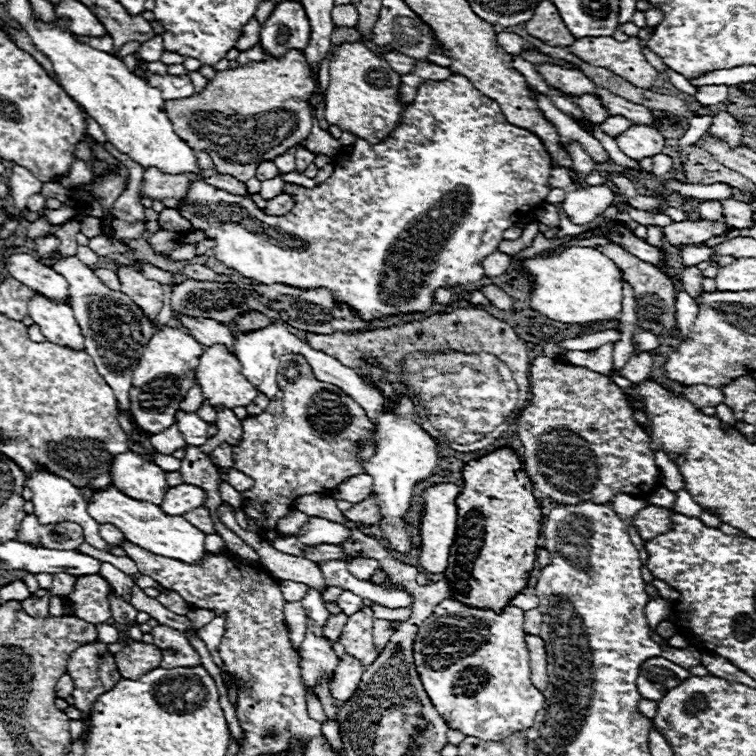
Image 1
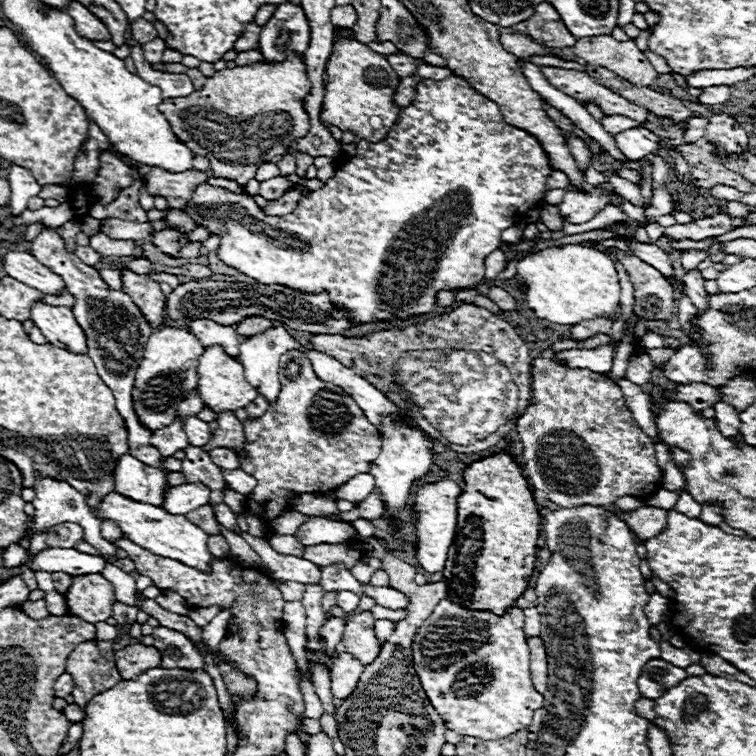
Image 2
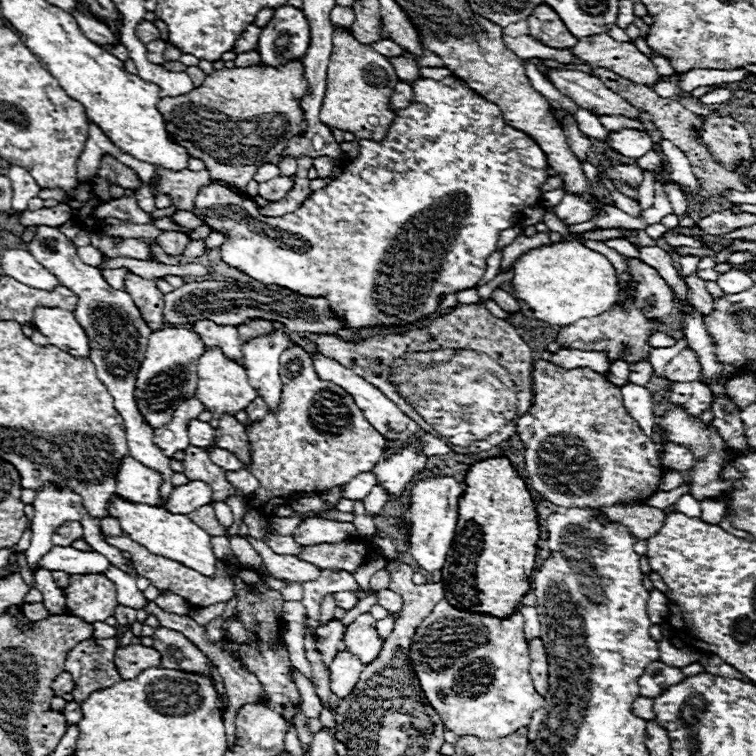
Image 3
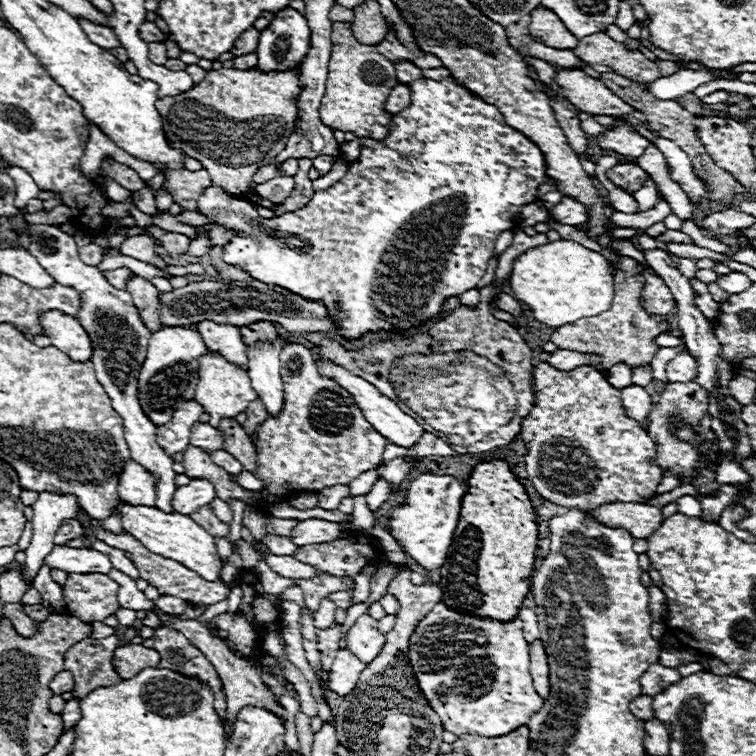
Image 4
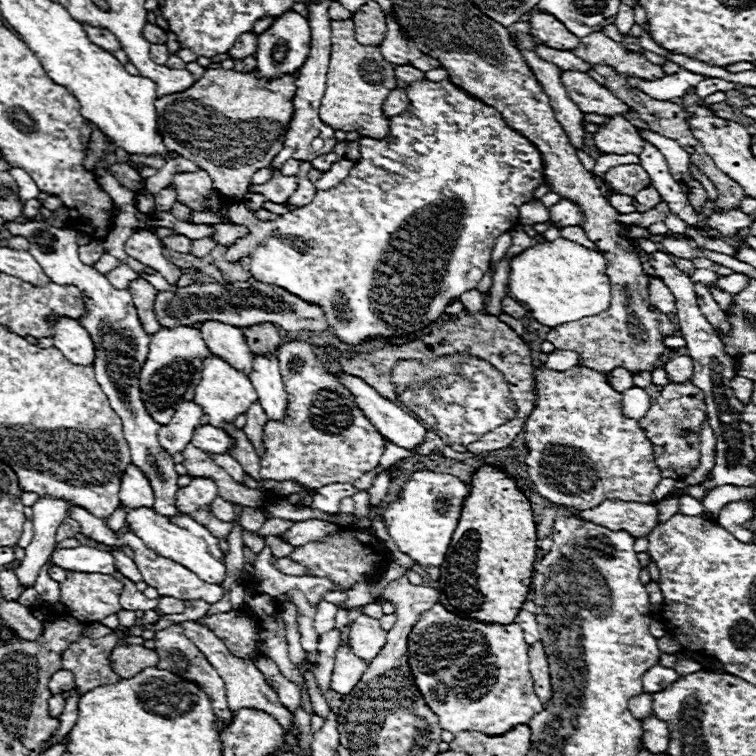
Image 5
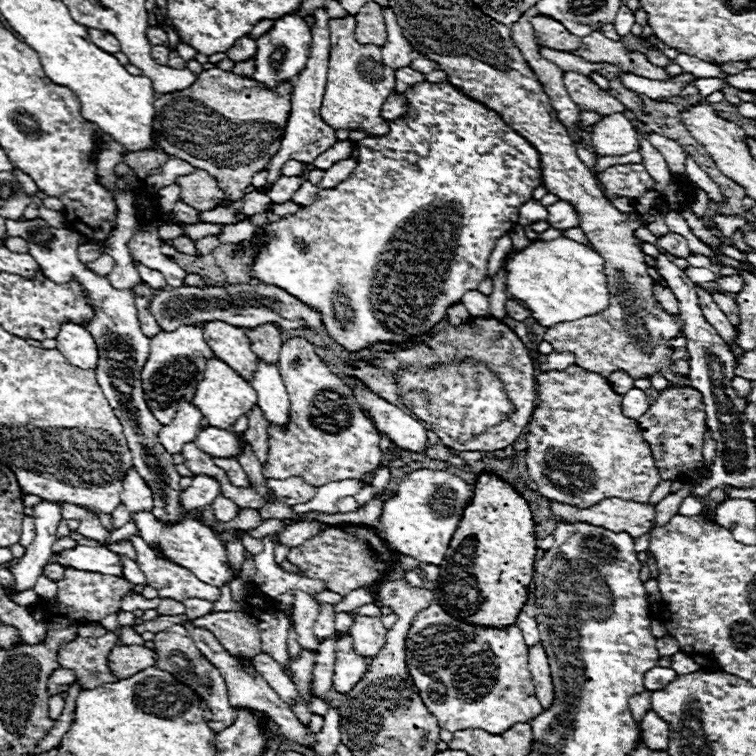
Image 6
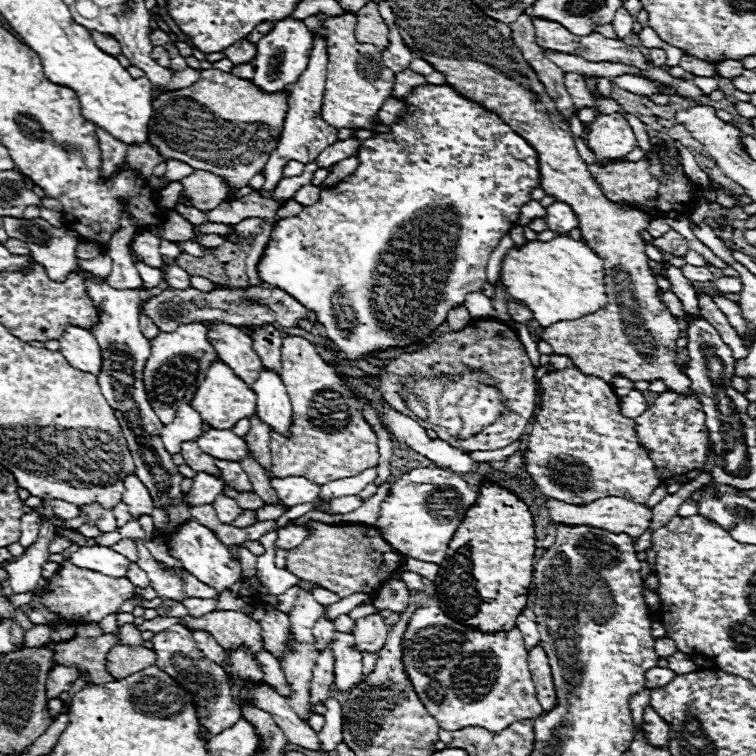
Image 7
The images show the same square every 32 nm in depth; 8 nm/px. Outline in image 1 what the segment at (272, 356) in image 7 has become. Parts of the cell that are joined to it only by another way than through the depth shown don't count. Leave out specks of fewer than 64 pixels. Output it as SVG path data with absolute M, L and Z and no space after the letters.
M244 312L244 314L240 314L238 318L236 318L236 324L238 324L238 328L242 328L242 330L258 330L258 328L264 328L266 324L270 324L272 320L266 316L266 314L262 314L262 312Z

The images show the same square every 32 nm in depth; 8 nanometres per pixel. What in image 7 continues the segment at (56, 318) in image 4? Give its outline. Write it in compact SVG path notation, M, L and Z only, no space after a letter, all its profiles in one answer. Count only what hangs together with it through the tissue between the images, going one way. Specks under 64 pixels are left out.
M66 326L60 342L60 352L74 368L82 368L84 372L100 372L100 348L94 336L80 326Z

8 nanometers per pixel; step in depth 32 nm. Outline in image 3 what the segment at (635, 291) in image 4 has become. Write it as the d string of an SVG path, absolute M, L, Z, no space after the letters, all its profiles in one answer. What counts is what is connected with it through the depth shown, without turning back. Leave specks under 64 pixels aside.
M634 300L632 304L628 304L628 310L622 308L622 304L616 304L616 308L612 312L604 312L602 316L596 316L596 318L586 318L586 320L578 320L570 326L566 326L558 336L556 336L556 342L560 344L568 344L568 348L578 348L578 350L608 350L610 354L610 362L614 362L622 348L628 346L628 352L626 352L626 362L636 362L644 356L650 354L650 346L646 346L646 338L650 334L654 334L658 328L652 324L652 320L648 320L646 316L642 316L636 306L634 306Z

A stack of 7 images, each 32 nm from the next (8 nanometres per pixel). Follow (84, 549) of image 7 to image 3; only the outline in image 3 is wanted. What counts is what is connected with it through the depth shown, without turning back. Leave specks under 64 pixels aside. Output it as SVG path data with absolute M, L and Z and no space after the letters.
M54 546L38 562L38 568L46 568L50 572L62 570L70 574L102 574L108 566L110 562L106 560L106 556L98 552L80 552L72 546L70 548Z

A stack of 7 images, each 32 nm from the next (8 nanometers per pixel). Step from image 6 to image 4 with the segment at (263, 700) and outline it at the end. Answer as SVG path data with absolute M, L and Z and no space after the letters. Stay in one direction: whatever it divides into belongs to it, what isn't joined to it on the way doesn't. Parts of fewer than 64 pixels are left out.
M152 606L150 610L158 614L158 618L160 618L160 622L162 622L164 626L182 632L190 642L194 642L194 646L196 646L198 650L202 650L202 654L204 654L204 656L210 660L210 664L216 668L218 676L222 678L224 692L226 692L226 710L228 710L228 714L226 714L226 720L224 720L224 730L226 730L227 735L230 735L232 730L234 730L234 720L236 720L238 710L244 708L246 704L258 704L258 706L262 706L262 708L270 708L270 712L278 712L278 716L282 716L282 720L286 720L286 718L284 718L284 708L278 706L276 700L270 696L270 692L266 690L266 686L262 684L262 680L260 680L260 676L254 672L254 668L250 668L250 664L246 664L246 660L234 656L234 654L226 648L224 640L212 638L212 636L210 636L210 630L208 630L204 624L196 622L196 620L182 620L182 618L172 616L172 614L158 612L156 606Z

